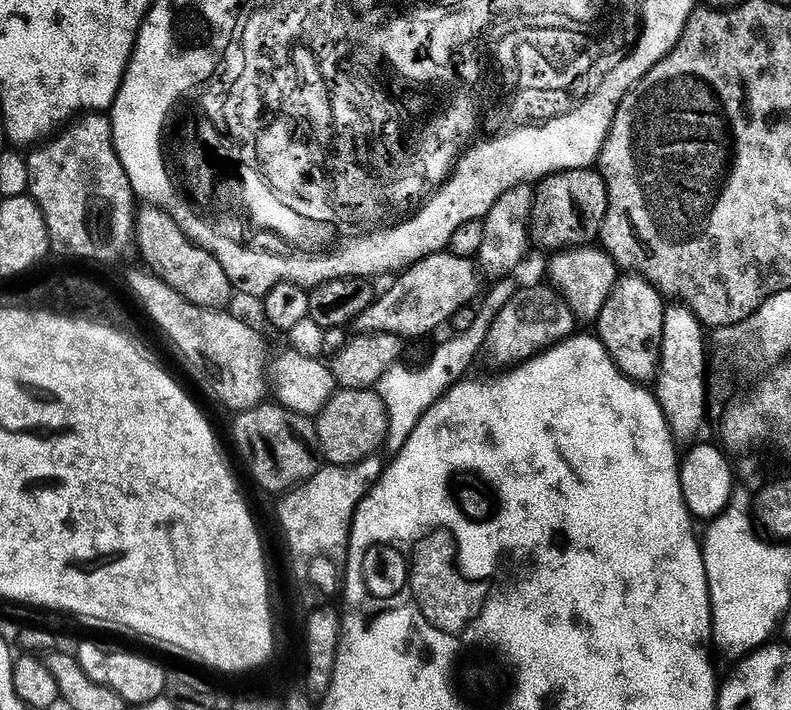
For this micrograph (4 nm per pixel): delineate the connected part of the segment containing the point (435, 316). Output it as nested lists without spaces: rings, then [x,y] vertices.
[[[451,251],[435,252],[409,265],[393,288],[375,301],[371,309],[372,324],[377,333],[391,334],[405,341],[416,340],[436,332],[447,320],[452,320],[467,304],[481,299],[480,272],[475,259],[453,256]]]

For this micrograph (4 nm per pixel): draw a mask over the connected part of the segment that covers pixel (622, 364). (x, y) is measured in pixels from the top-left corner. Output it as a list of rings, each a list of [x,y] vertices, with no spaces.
[[[624,274],[617,280],[600,316],[595,317],[595,335],[606,346],[614,363],[634,381],[655,381],[656,373],[660,370],[665,307],[666,300],[660,289],[655,288],[646,277]]]

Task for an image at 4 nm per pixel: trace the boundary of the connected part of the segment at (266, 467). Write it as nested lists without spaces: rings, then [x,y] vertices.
[[[261,403],[248,412],[239,413],[236,420],[236,448],[248,463],[252,476],[268,492],[287,494],[302,485],[318,471],[313,449],[296,433],[289,411],[275,403]]]

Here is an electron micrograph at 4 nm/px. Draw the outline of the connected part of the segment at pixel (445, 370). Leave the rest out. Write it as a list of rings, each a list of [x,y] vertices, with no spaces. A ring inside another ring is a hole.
[[[504,284],[497,292],[488,293],[483,297],[483,300],[479,303],[478,316],[473,320],[468,330],[462,334],[442,343],[434,352],[430,362],[422,370],[412,370],[406,367],[406,364],[395,364],[382,376],[379,380],[376,391],[379,397],[383,400],[383,404],[387,409],[388,416],[388,436],[384,443],[385,451],[391,453],[389,455],[397,456],[400,454],[402,448],[410,438],[410,434],[417,428],[418,422],[424,416],[426,410],[429,409],[434,401],[440,400],[446,392],[452,387],[452,385],[459,383],[464,377],[467,377],[471,372],[470,368],[473,366],[479,352],[485,349],[488,342],[488,336],[491,326],[497,320],[498,314],[501,313],[506,306],[507,302],[510,302],[516,297],[518,288],[517,285]]]

